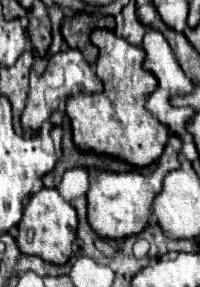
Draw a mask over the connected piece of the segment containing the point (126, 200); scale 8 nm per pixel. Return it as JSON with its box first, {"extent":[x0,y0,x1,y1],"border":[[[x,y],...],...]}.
{"extent":[87,135,181,239],"border":[[[171,135],[169,143],[165,147],[165,153],[159,159],[159,165],[155,167],[155,173],[149,177],[131,171],[131,173],[101,173],[93,171],[91,173],[91,187],[87,193],[87,203],[89,203],[89,225],[99,237],[105,239],[125,239],[131,235],[139,235],[149,221],[151,215],[151,203],[155,195],[161,191],[163,177],[179,167],[179,151],[181,151],[181,139]]]}

